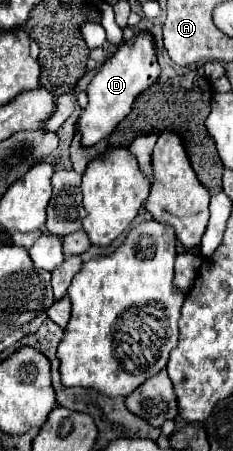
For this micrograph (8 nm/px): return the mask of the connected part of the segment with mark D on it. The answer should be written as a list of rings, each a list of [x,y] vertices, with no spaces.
[[[139,32],[133,40],[125,42],[117,54],[119,58],[109,58],[103,62],[99,72],[93,76],[91,84],[87,86],[87,96],[89,104],[81,112],[77,120],[77,128],[81,130],[81,144],[83,146],[93,146],[99,140],[107,138],[115,126],[131,112],[131,106],[135,98],[147,90],[157,78],[159,78],[159,64],[157,64],[157,50],[155,50],[155,40],[149,32]]]

